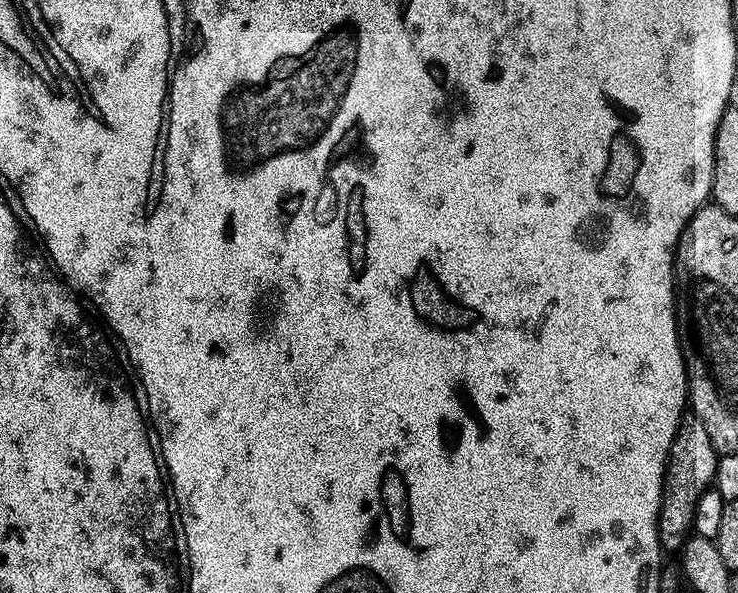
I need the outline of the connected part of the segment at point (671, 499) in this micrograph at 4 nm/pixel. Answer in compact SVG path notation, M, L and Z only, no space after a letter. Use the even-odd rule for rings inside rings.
M694 414L681 419L672 449L668 451L668 467L664 469L664 497L660 500L658 514L658 538L665 553L679 553L690 537L694 522L694 510L698 502L713 487L716 478L718 453L706 426Z

